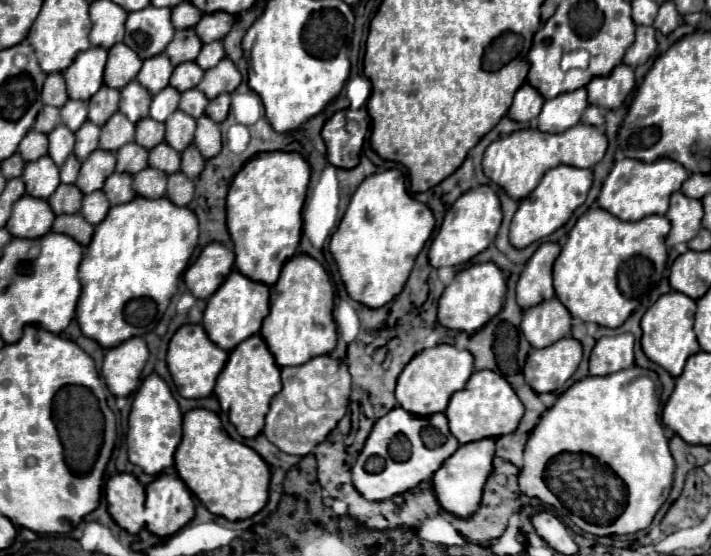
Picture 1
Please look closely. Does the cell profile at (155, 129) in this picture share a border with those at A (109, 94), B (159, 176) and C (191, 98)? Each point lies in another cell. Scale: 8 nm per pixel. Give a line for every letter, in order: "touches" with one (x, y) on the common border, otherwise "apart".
A: apart
B: apart
C: apart

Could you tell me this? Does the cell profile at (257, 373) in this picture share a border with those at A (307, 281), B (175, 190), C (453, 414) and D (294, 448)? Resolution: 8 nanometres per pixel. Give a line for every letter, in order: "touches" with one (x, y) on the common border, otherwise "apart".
A: touches (269, 350)
B: apart
C: apart
D: touches (272, 398)

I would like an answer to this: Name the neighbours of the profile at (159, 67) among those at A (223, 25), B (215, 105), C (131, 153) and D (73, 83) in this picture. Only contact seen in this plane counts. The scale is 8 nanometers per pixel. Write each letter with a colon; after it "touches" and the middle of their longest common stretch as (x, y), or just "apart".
A: apart
B: apart
C: apart
D: apart

